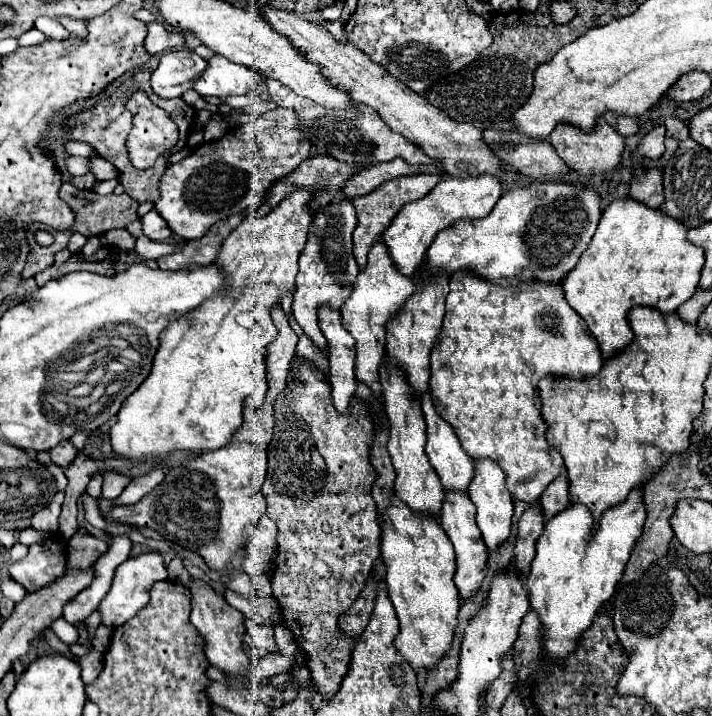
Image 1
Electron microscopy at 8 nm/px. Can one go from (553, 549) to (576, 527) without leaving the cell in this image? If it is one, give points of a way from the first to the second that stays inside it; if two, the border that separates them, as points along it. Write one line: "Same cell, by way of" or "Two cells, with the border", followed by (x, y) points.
Same cell, by way of (565, 535)

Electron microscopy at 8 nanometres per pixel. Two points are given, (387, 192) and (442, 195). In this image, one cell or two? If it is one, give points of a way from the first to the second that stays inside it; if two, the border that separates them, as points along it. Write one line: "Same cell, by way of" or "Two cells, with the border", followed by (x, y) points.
Two cells, with the border (383, 232), (389, 228), (393, 218), (399, 213), (399, 210), (402, 210), (403, 206), (430, 194), (431, 190), (435, 189), (435, 186), (445, 175)

